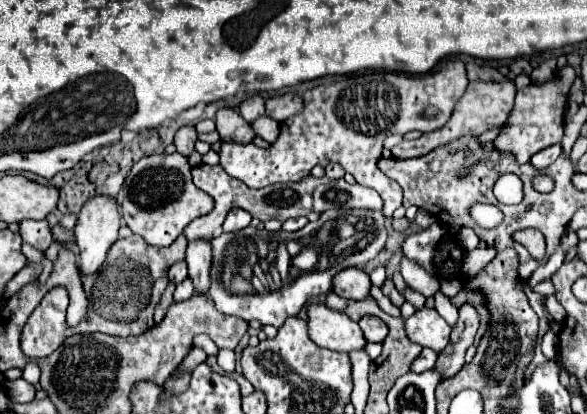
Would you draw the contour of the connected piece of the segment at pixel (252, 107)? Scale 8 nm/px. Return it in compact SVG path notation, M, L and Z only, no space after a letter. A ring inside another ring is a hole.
M255 94L255 96L245 98L245 100L241 102L241 106L239 106L239 112L241 112L241 116L243 116L247 122L253 122L255 118L263 116L263 114L265 114L265 100L263 100L263 96Z

